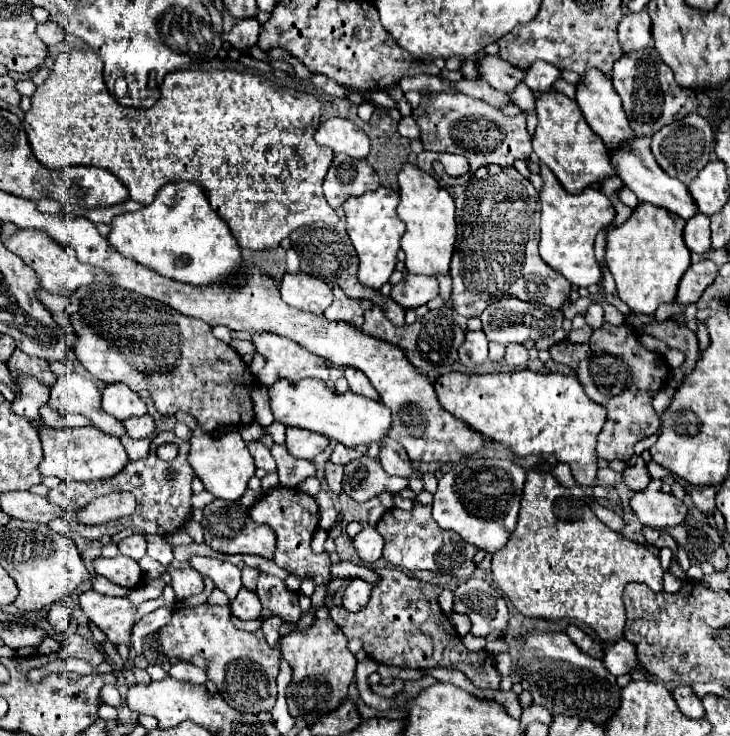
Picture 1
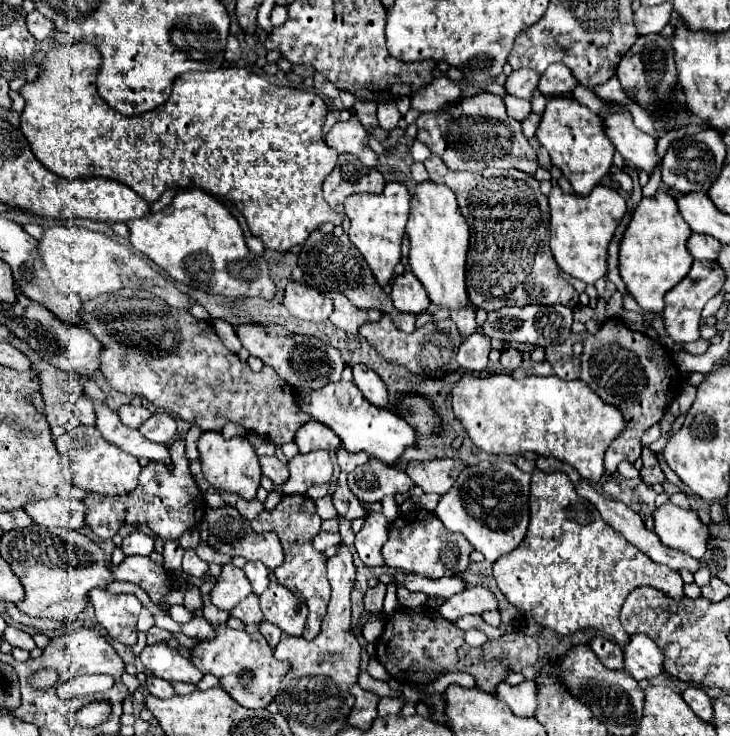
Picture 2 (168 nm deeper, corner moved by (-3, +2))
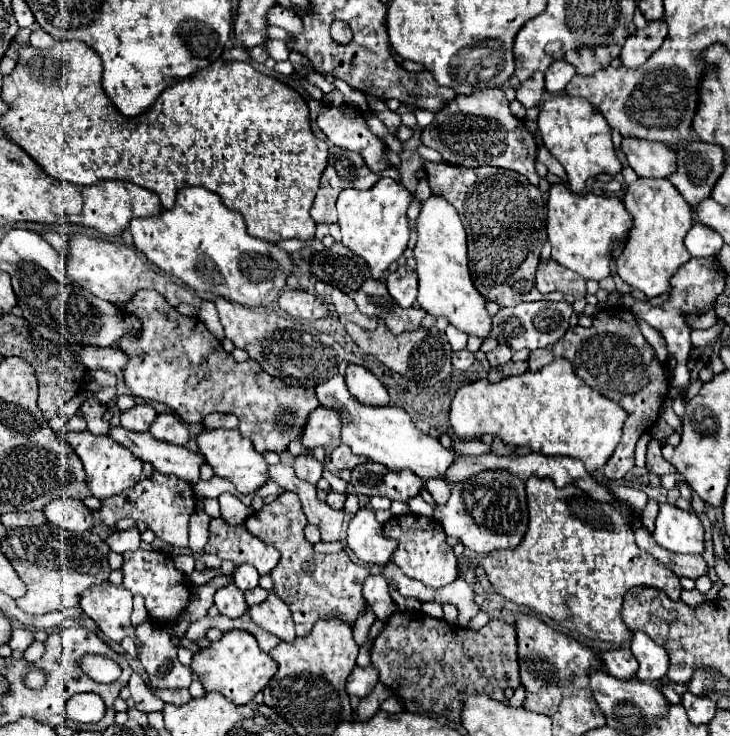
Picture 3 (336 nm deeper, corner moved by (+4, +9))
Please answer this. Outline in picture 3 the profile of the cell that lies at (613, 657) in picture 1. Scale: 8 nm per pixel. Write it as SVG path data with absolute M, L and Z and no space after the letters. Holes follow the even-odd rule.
M636 631L630 641L630 649L636 661L640 663L636 673L640 681L660 681L666 677L670 667L670 657L664 647L656 645L646 633Z

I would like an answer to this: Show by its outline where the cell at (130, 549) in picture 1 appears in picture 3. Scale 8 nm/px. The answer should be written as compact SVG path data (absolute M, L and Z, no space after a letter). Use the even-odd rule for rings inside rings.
M128 529L128 531L114 531L106 543L114 553L126 553L126 551L136 551L140 547L140 531Z

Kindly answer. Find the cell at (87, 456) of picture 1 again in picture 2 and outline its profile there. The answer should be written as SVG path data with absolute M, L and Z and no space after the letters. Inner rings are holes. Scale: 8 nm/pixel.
M77 426L77 428L65 432L63 436L55 438L55 446L57 446L59 454L67 456L69 468L73 472L73 482L79 488L89 490L89 492L107 494L107 496L121 496L121 494L127 494L127 492L135 490L137 476L141 472L141 466L139 466L137 458L131 456L131 454L125 454L115 444L103 440L93 428ZM89 430L93 432L91 436L89 436Z

